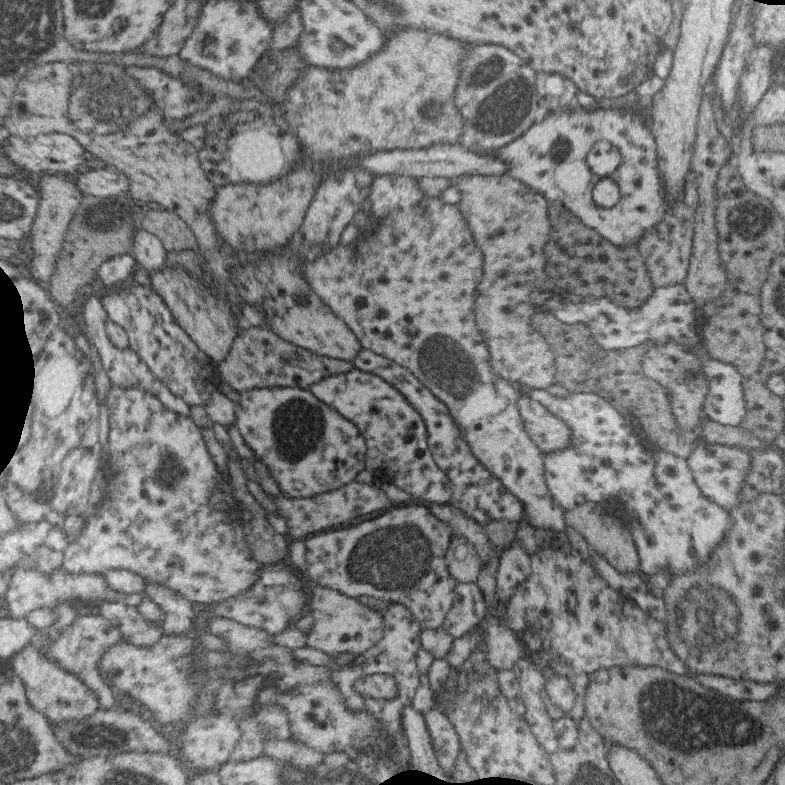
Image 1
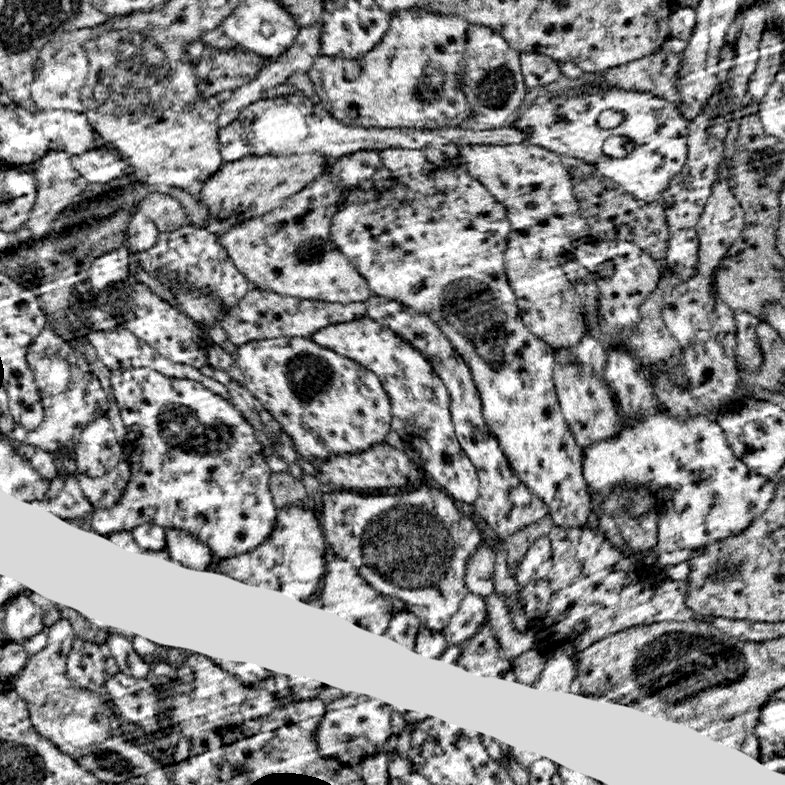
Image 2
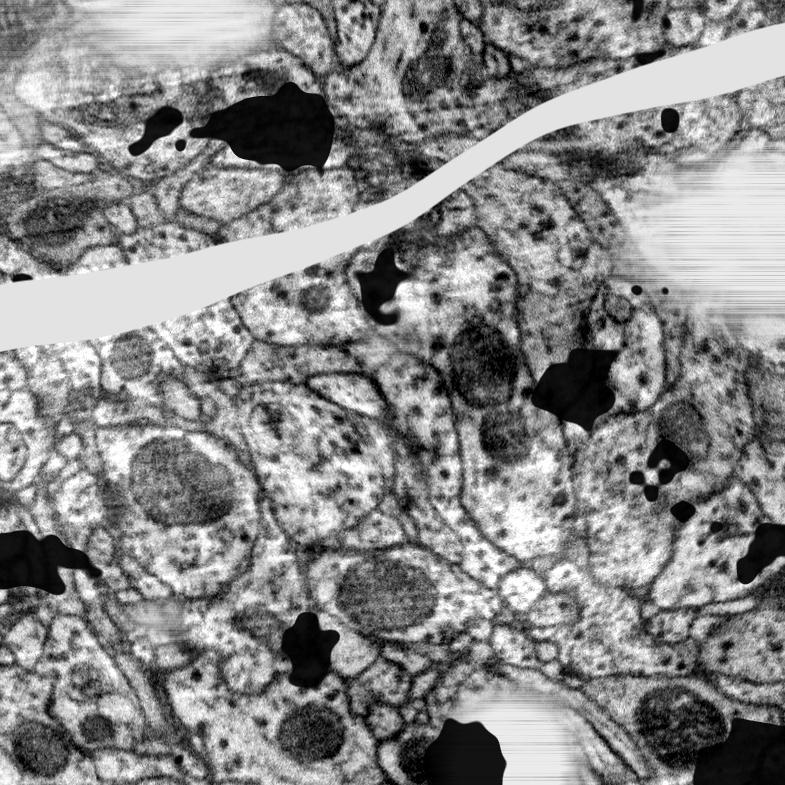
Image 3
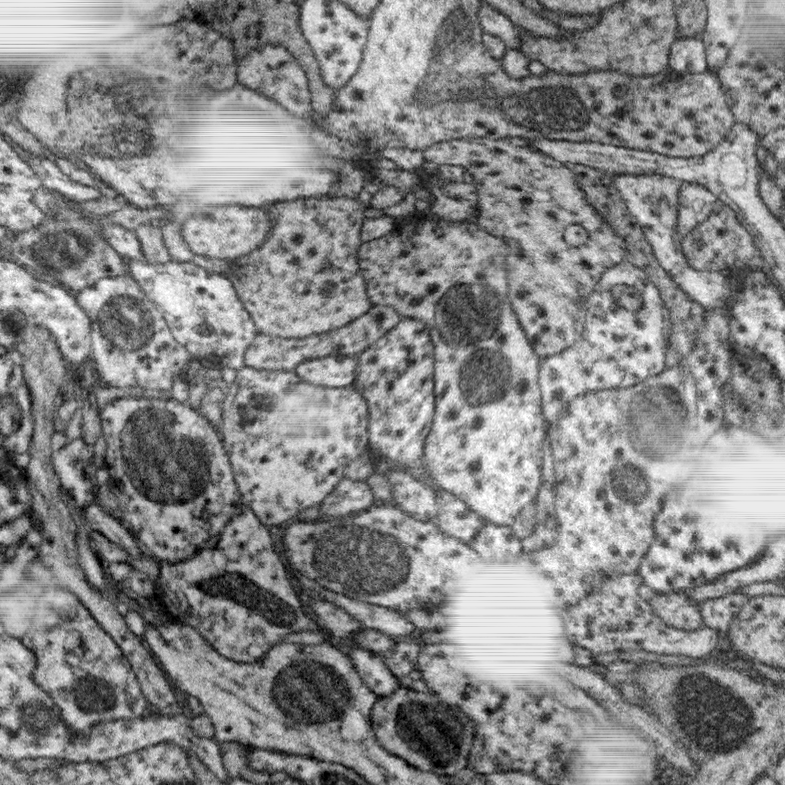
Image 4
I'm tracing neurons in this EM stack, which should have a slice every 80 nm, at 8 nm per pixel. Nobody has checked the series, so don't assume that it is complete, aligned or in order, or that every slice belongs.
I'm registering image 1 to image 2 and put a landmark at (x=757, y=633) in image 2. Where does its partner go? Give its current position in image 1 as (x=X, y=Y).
(x=759, y=692)

